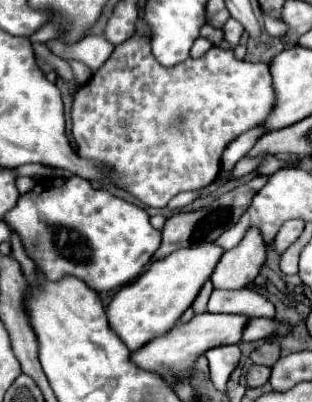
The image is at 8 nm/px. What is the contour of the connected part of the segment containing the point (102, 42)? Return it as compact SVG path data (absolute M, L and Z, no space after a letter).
M83 37L77 45L69 45L69 49L65 49L65 45L61 45L59 41L49 41L47 43L49 51L57 57L73 57L75 61L83 61L85 65L89 65L93 69L93 73L109 59L109 55L113 53L113 45L103 37Z

